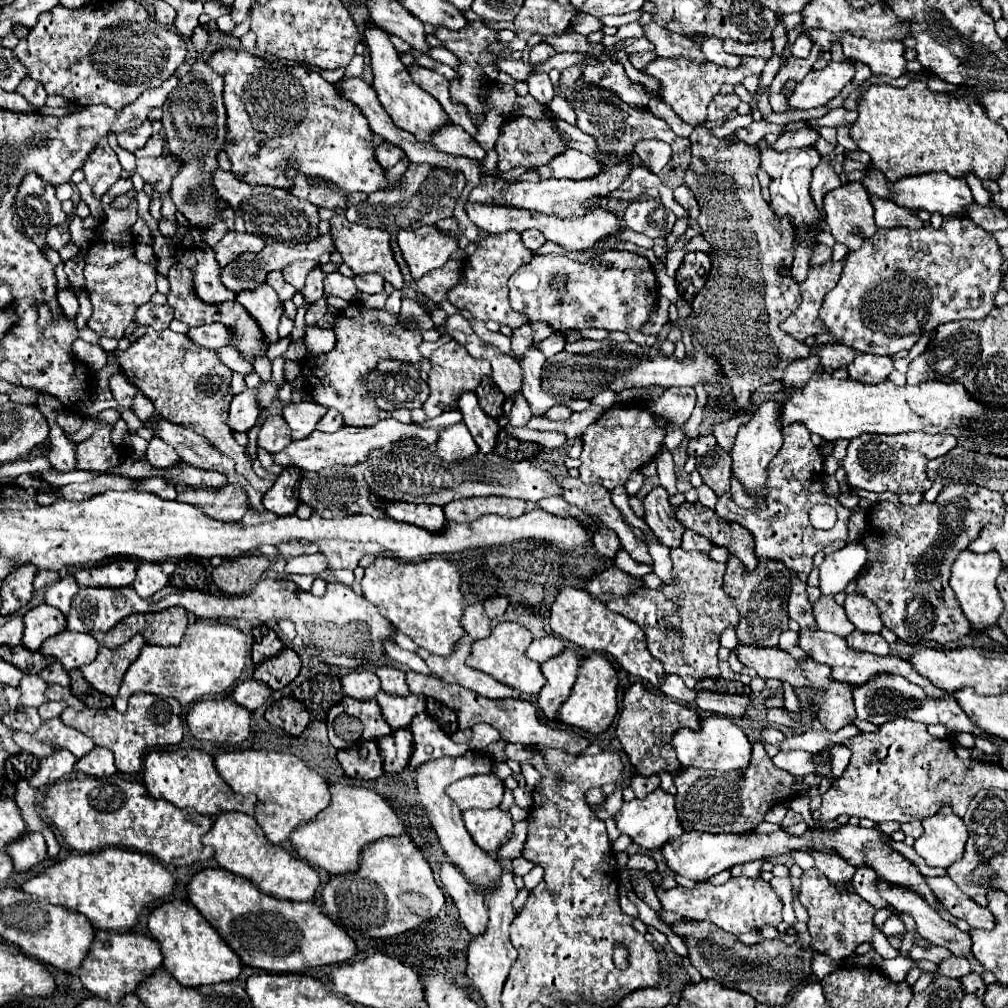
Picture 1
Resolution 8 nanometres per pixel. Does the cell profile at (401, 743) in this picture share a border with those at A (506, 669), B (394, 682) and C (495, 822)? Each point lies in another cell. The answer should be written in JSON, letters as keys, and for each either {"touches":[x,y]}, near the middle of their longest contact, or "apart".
{"A":"apart","B":"apart","C":"apart"}

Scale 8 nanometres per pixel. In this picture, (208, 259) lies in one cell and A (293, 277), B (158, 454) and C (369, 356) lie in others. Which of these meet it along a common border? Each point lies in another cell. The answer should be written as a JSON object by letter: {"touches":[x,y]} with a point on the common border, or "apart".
{"A":"apart","B":"apart","C":"apart"}

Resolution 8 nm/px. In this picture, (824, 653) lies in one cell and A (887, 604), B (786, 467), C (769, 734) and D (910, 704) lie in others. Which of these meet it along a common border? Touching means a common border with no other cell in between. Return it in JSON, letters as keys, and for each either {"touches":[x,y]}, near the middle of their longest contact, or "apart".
{"A":"apart","B":{"touches":[808,630]},"C":"apart","D":{"touches":[909,681]}}

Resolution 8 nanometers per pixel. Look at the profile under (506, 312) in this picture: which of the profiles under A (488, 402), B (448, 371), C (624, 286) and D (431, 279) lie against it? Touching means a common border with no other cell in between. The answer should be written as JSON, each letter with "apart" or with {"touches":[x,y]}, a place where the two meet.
{"A":"apart","B":"apart","C":{"touches":[508,292]},"D":{"touches":[457,282]}}

